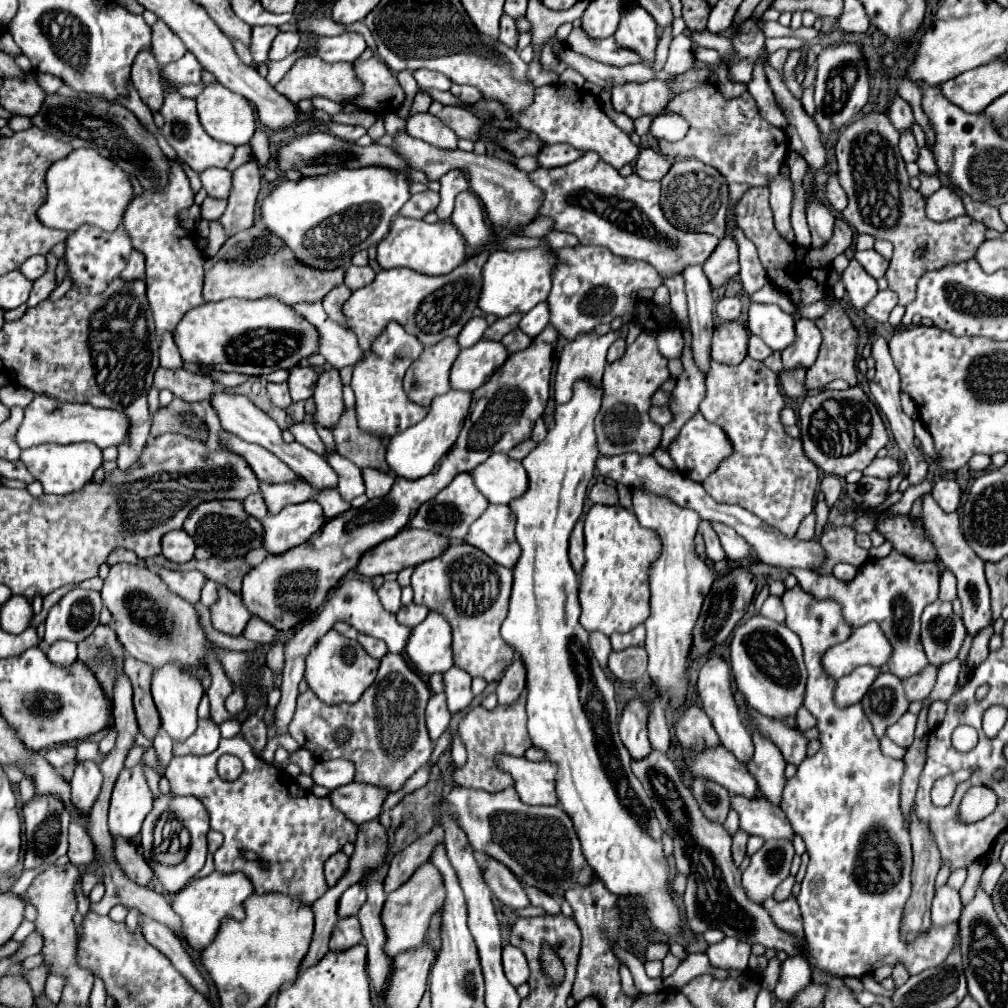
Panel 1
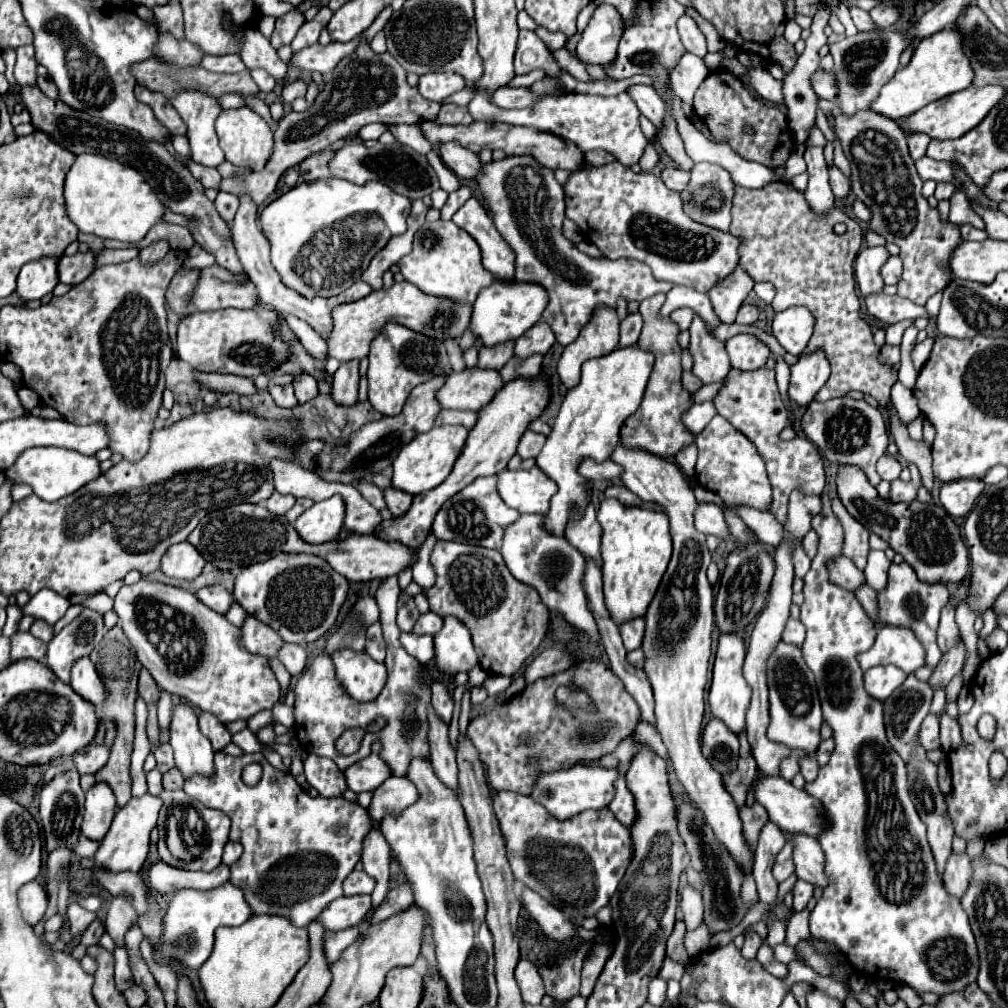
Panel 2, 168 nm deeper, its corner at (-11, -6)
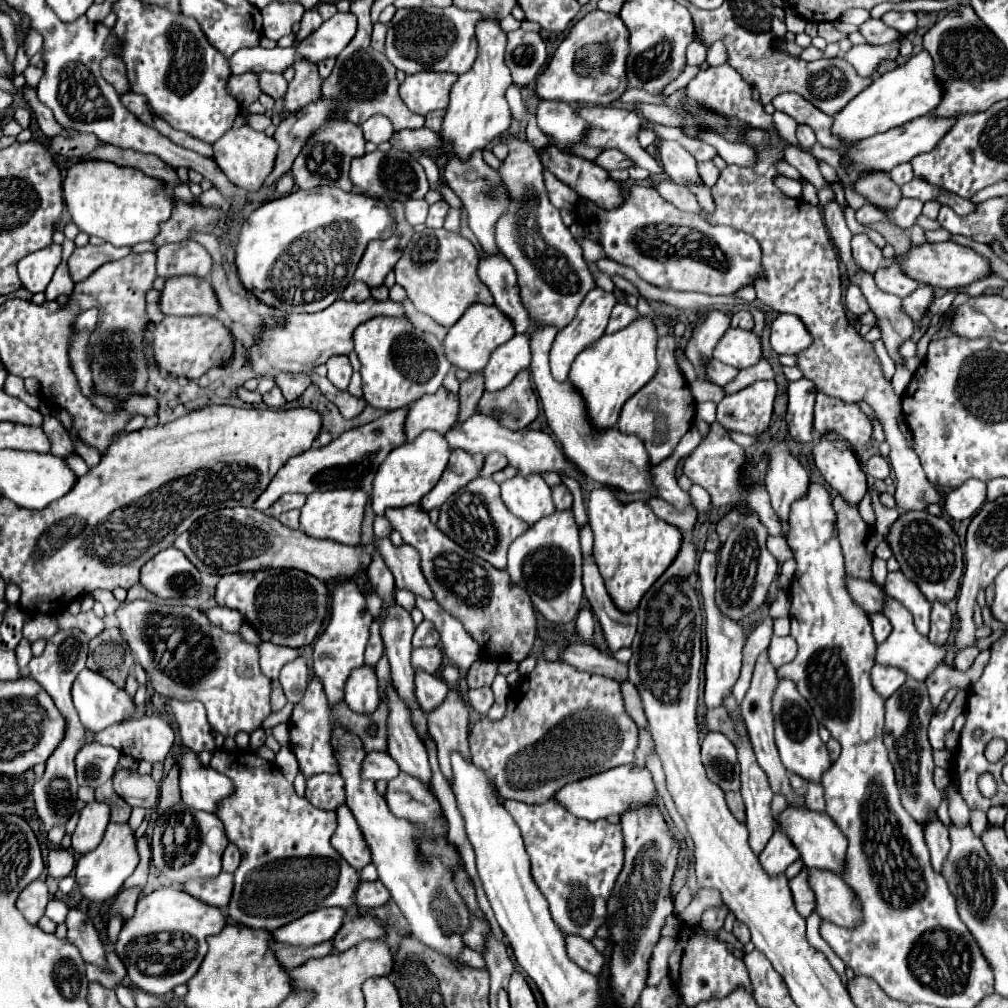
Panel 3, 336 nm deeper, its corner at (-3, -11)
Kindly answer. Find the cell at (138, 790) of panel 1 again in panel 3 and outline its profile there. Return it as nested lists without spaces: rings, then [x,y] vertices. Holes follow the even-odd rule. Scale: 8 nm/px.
[[[109,823],[105,837],[97,845],[97,849],[81,855],[75,865],[75,879],[77,879],[81,895],[89,901],[113,899],[121,891],[125,879],[135,871],[137,863],[139,863],[139,857],[137,857],[137,849],[135,849],[135,835],[129,829],[129,825],[127,823],[125,825]]]

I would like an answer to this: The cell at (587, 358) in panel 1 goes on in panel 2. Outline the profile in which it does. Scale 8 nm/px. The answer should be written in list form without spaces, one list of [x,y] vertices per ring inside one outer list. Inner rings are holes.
[[[595,310],[591,322],[581,330],[579,338],[565,346],[557,372],[561,382],[571,390],[581,380],[581,366],[589,358],[601,358],[611,354],[619,342],[619,320],[615,310]]]

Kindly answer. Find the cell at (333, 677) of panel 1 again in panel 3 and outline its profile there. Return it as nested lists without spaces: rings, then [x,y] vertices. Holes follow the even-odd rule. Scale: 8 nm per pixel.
[[[367,665],[355,669],[345,685],[345,703],[355,713],[373,713],[379,707],[379,693],[377,693],[377,677],[375,671]]]

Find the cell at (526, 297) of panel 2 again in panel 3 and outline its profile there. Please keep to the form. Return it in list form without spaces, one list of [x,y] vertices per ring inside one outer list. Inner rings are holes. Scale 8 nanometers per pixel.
[[[475,303],[463,313],[459,323],[449,327],[449,331],[445,335],[445,341],[443,341],[445,357],[457,369],[463,369],[467,373],[477,373],[487,365],[487,359],[489,359],[491,351],[495,351],[499,345],[503,345],[513,335],[515,335],[515,331],[511,331],[511,323],[507,323],[507,317],[495,305]]]

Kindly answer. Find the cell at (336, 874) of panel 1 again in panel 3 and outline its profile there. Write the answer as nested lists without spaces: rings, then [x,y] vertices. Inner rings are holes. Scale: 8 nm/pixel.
[[[363,881],[363,883],[359,885],[359,891],[357,891],[355,897],[357,897],[357,905],[359,905],[359,907],[369,907],[369,909],[387,905],[389,899],[391,899],[387,887],[383,887],[381,881],[375,881],[375,883]]]

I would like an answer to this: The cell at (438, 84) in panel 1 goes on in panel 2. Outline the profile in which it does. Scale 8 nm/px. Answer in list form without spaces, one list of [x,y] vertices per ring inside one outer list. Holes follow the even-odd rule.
[[[443,72],[443,74],[423,74],[419,78],[417,88],[423,94],[423,98],[427,98],[431,102],[441,102],[443,98],[465,88],[465,84],[467,82],[463,82],[463,78],[459,74]]]

